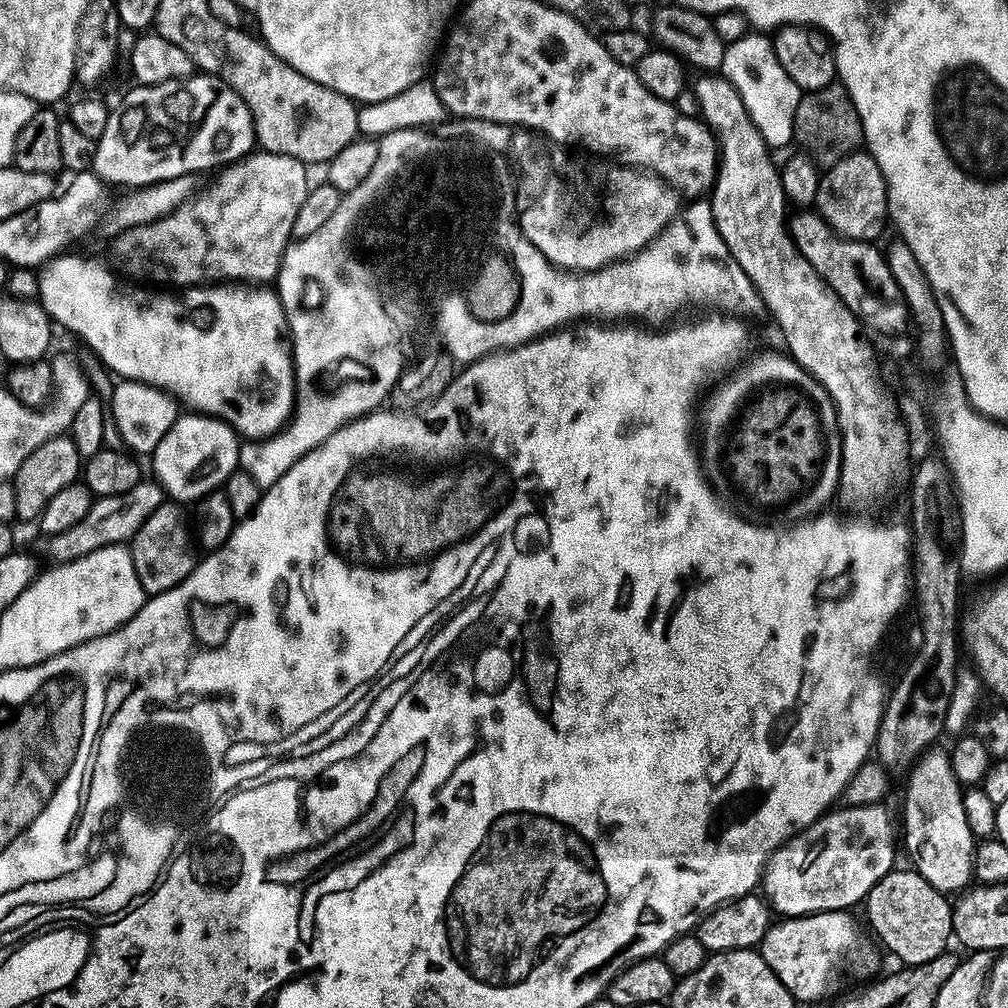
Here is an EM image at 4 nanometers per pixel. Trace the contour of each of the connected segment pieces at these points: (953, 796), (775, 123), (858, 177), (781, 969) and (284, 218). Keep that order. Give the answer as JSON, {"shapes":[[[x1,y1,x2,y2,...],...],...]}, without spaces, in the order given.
{"shapes":[[[940,746,933,747,919,757,908,775,908,785,904,788,903,851,904,848,908,851,912,859,911,867,922,878,926,878,930,886,945,894,963,893,974,880,974,837,970,834,970,825,966,823,966,813,962,811,964,793,962,785,954,778,949,753,945,749,943,752]],[[752,30,747,36,738,38,738,42,727,45,722,75,731,82,734,90,738,90,742,106,746,106,748,116,768,143,769,149,777,150,793,143,794,110,798,110,802,90,794,78,782,70,782,62,778,62,772,40,764,36,767,35]],[[857,150,831,165,820,177,815,207,835,232,849,240,879,241,884,227,890,224,890,205,884,175,872,153]],[[841,910,789,916,777,919,768,928,758,946,760,957,798,1002,820,1000,830,995,839,986,844,968,850,975,864,981,877,975,876,967,880,964,877,945,860,933,859,926,852,921,852,915,851,911]],[[263,150,253,151,245,156,243,160,237,160,221,167,215,173,215,176,217,175,216,184,210,185,205,192,203,189,199,194,193,196,192,199,186,201,180,208,174,209,169,216,163,216,161,220,153,224,132,228,130,231,122,233,121,236,115,237,116,252,120,255,120,260,124,263,125,270,129,272,127,275,135,278,137,281,151,282,156,286,203,286,213,282,275,281,280,275,280,265,284,262,284,255,288,252,294,240,298,210,302,210,302,202,306,202,306,194,310,187,308,172,310,172,309,165,303,164,298,158,290,158,286,154,274,154,273,152,265,152]]]}

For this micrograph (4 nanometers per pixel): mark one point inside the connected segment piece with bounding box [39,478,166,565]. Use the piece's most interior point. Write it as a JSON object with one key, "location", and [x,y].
{"location":[114,519]}

